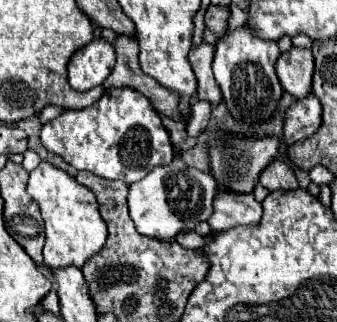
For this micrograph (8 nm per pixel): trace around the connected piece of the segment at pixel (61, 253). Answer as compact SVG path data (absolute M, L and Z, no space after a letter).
M42 160L36 170L30 172L28 194L38 202L44 228L46 228L46 246L44 246L44 264L48 268L64 266L82 266L88 258L100 252L106 242L106 222L98 212L98 202L92 190L78 184L64 170Z

